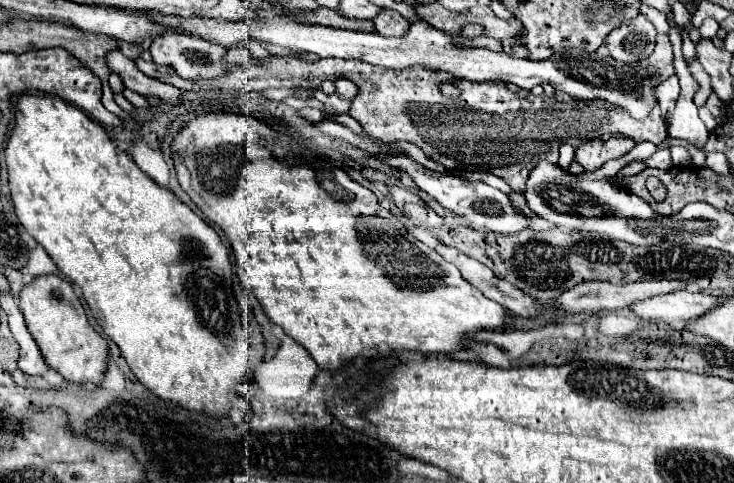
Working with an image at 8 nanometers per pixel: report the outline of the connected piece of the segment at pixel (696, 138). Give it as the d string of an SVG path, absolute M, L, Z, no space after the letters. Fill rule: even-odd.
M670 20L670 42L674 46L674 68L680 78L682 92L680 92L676 110L668 124L668 136L687 140L696 146L706 146L710 132L706 130L704 122L698 118L698 108L692 102L692 96L698 90L698 82L688 72L688 66L686 66L686 60L682 54L682 38L678 34L678 26L674 24L674 20Z

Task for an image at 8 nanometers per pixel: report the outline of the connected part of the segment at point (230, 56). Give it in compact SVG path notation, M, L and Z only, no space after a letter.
M238 46L238 48L228 48L226 52L226 62L228 64L238 64L238 66L248 66L254 58L248 54L246 48Z

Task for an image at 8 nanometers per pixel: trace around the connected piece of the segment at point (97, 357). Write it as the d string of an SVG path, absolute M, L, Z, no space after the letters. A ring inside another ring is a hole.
M38 276L22 290L18 306L22 308L28 332L54 372L58 372L66 382L102 386L110 360L110 348L106 340L90 326L84 306L74 294L70 282L58 276Z

